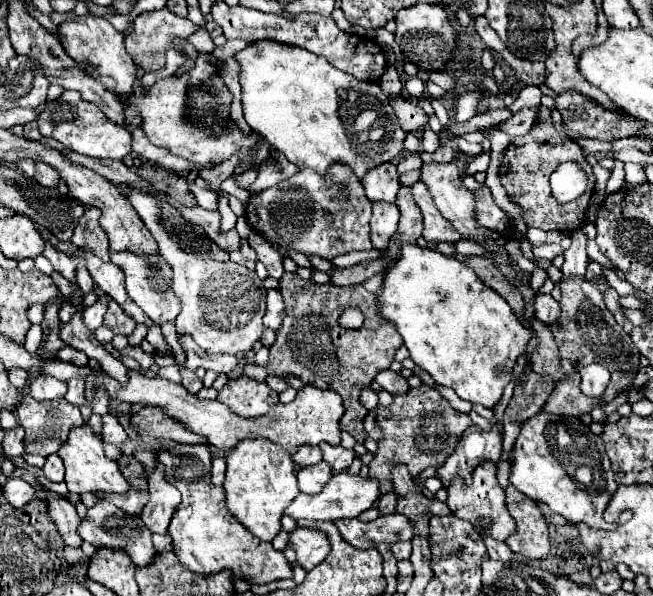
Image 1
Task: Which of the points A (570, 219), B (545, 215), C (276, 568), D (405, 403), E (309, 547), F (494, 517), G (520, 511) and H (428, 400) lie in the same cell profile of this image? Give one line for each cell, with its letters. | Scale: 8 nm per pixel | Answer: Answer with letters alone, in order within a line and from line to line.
A B
C
D H
E
F
G

